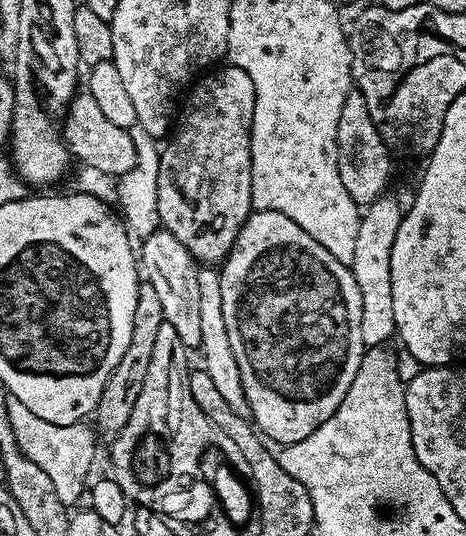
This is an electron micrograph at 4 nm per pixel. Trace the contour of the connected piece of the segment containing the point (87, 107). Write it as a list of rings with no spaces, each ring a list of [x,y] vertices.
[[[87,91],[77,92],[68,102],[62,117],[62,138],[71,156],[79,164],[95,167],[98,171],[106,171],[106,175],[111,177],[123,176],[136,164],[135,145],[129,130],[110,123],[110,119],[106,119],[105,113],[98,108],[94,95]]]

